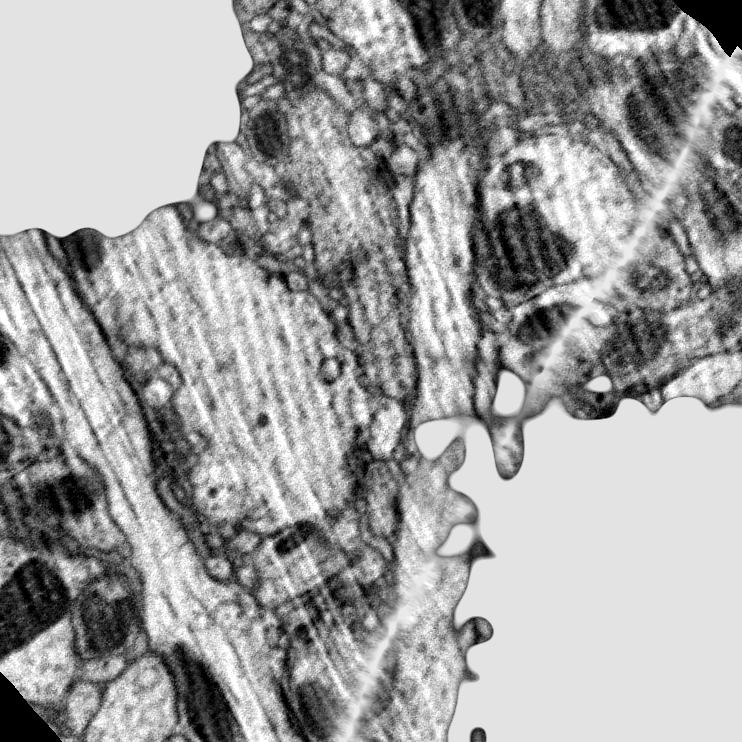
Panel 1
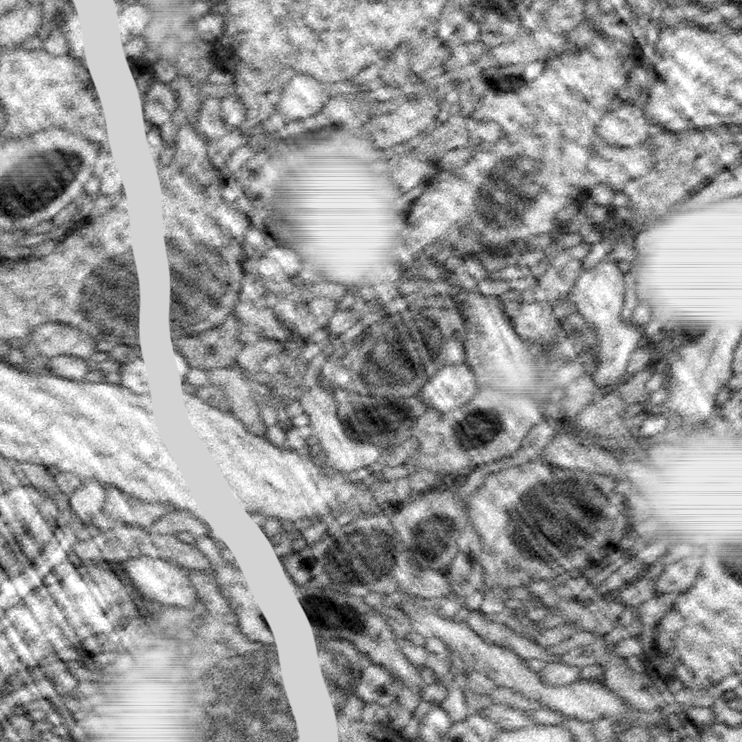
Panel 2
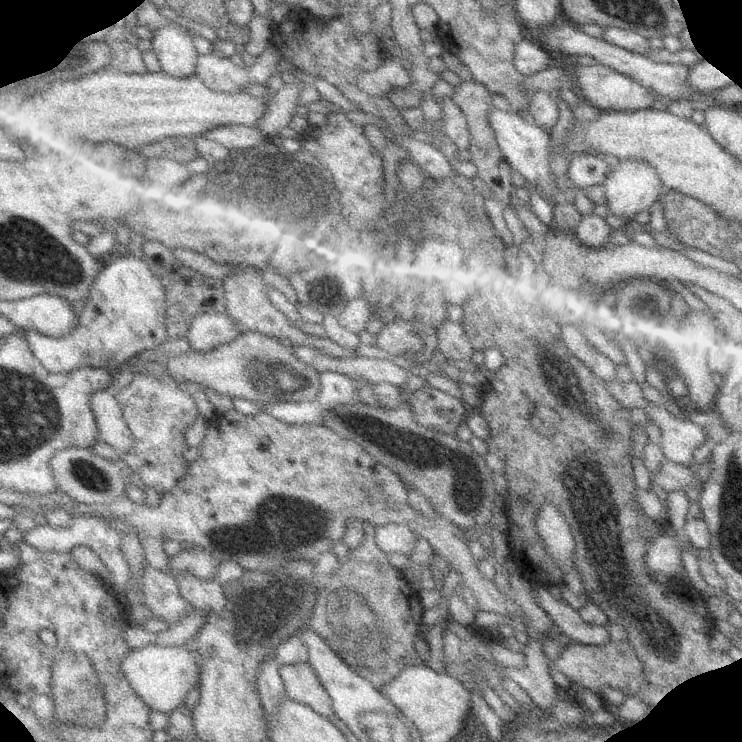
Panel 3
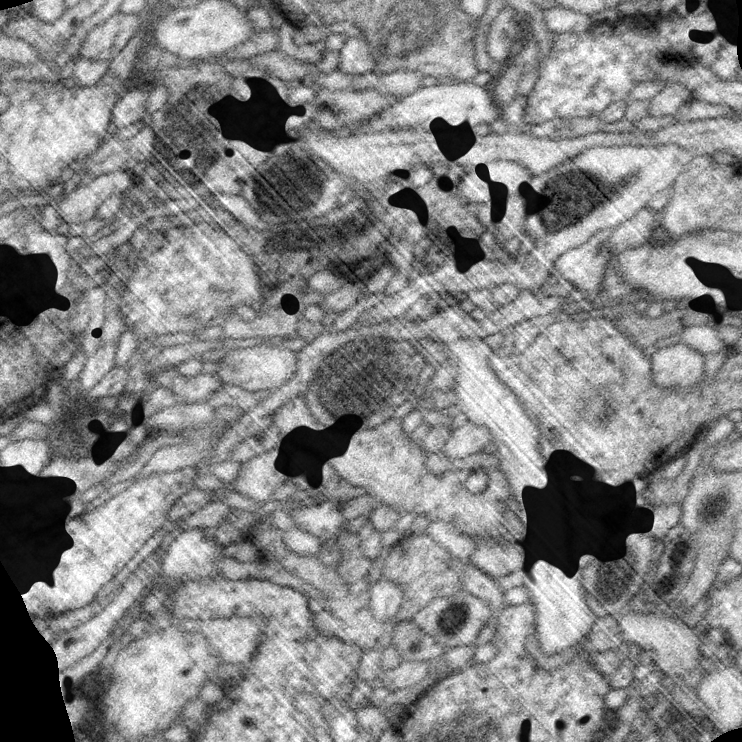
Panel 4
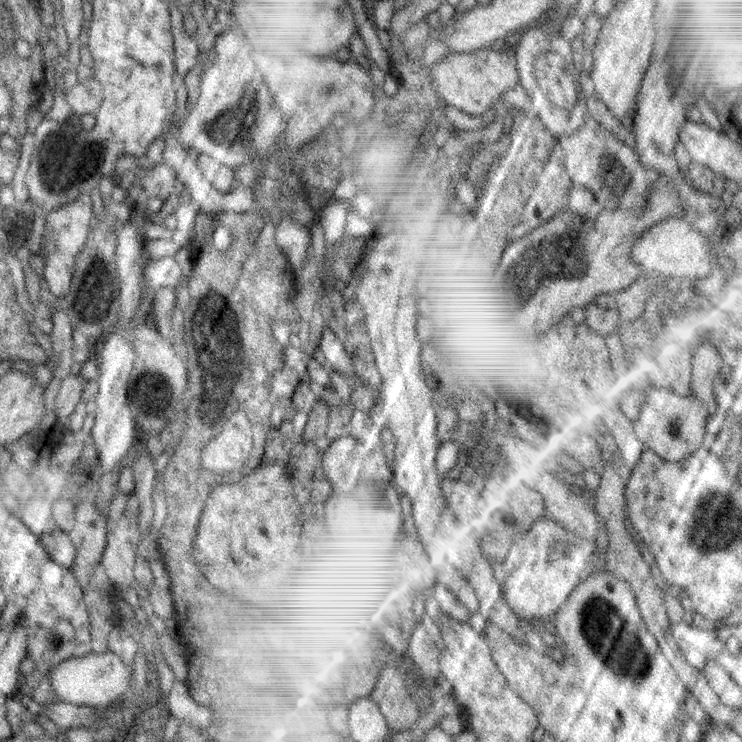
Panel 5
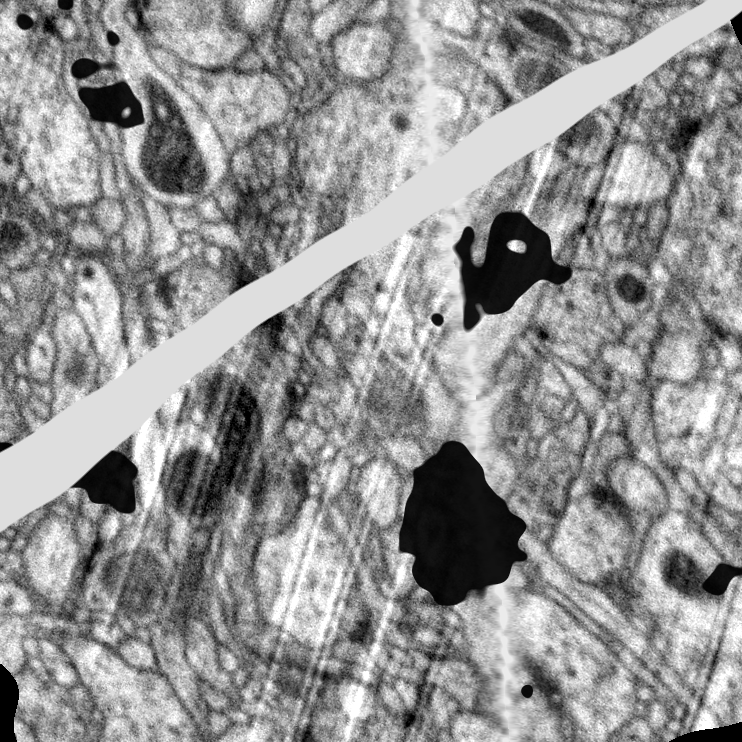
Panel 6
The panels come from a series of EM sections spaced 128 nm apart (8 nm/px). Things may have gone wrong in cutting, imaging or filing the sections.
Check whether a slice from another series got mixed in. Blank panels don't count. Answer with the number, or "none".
1

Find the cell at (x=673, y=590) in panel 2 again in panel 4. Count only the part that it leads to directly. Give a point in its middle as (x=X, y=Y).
(x=80, y=206)

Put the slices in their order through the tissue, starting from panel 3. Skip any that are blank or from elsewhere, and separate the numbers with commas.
3, 5, 6, 4, 2

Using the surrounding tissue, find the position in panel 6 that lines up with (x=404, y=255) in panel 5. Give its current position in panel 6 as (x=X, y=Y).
(x=384, y=266)

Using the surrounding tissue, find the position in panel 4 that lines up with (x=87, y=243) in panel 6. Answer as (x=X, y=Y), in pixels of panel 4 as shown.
(x=495, y=102)

